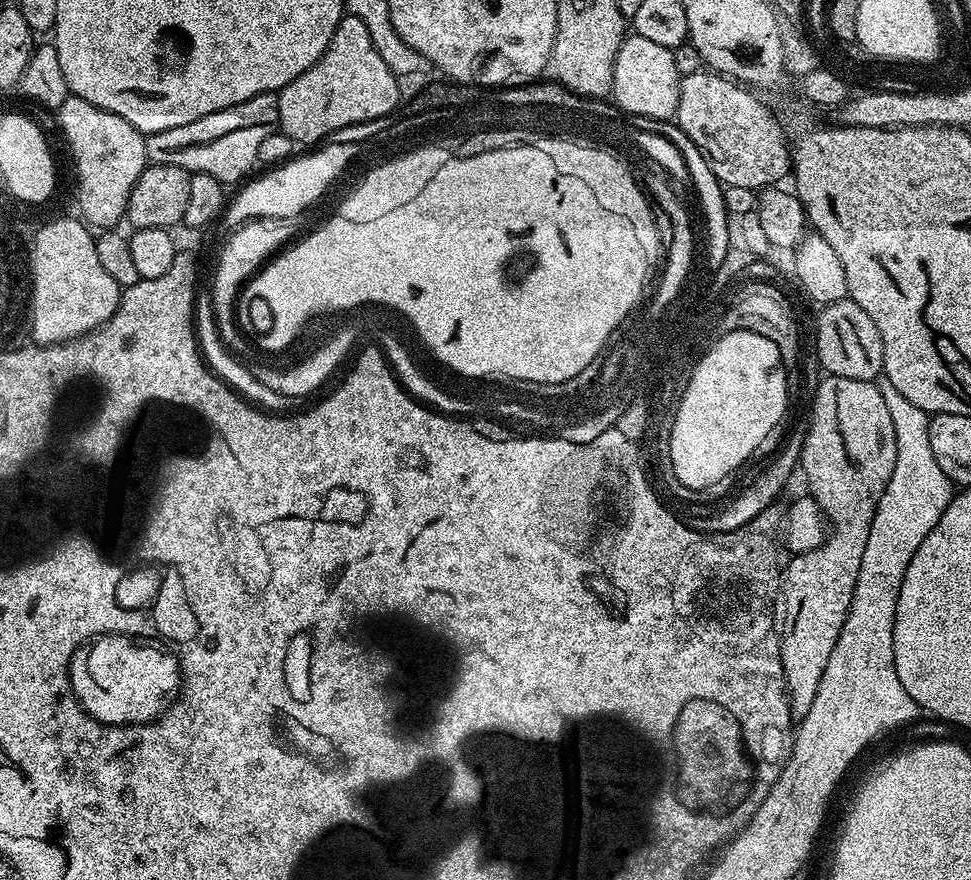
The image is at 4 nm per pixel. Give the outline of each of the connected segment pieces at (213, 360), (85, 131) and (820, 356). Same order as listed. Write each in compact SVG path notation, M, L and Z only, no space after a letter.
M206 294L206 299L197 298L190 306L189 317L190 339L193 340L193 351L200 353L200 360L206 366L206 375L215 384L225 387L235 400L253 412L266 418L276 417L286 419L301 419L310 414L315 407L324 407L324 403L330 401L332 396L320 394L320 396L307 396L306 399L298 394L281 394L279 390L269 390L268 386L262 386L254 378L254 366L246 362L245 357L234 354L234 346L226 346L222 338L222 322L218 318L218 305L220 300L214 300L214 294Z
M71 94L66 102L62 102L55 116L64 131L64 140L72 151L72 160L76 163L79 215L89 225L97 224L100 230L119 225L116 223L123 221L128 211L130 190L134 190L134 182L138 182L142 170L150 163L144 145L145 133L130 126L126 118L118 118L118 114L110 114L110 110L102 110Z
M850 298L825 304L819 312L814 335L814 356L819 367L830 376L875 381L884 371L884 355L878 326L870 322L870 314Z

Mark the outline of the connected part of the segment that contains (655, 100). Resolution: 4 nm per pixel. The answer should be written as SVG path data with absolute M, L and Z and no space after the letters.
M635 34L625 35L614 62L614 82L610 93L617 108L628 112L633 118L645 116L651 120L668 122L678 110L680 76L675 66L676 53L666 46L657 46Z

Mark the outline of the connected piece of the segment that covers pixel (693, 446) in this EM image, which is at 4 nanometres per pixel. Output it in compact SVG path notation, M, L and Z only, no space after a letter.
M746 332L743 336L728 336L724 344L714 346L708 360L701 363L699 370L694 370L692 384L686 386L672 423L670 458L674 474L680 478L681 484L687 484L689 489L694 490L697 484L716 484L720 476L727 477L735 460L750 450L750 442L764 433L766 426L774 423L774 417L786 416L784 391L789 388L778 346L774 346L770 338Z

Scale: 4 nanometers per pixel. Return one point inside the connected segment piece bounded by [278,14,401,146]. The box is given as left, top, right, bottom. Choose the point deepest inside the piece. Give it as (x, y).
(349, 85)

